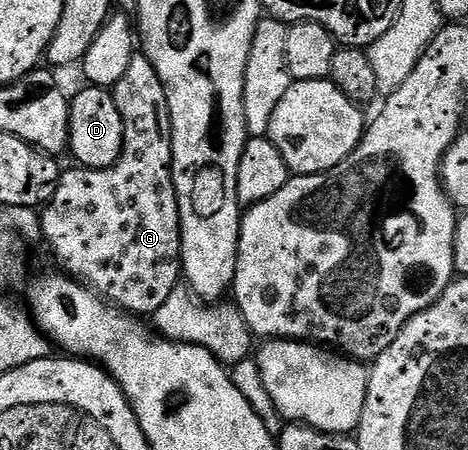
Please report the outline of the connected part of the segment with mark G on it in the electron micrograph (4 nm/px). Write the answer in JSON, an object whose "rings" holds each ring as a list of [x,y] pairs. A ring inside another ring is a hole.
{"rings":[[[136,54],[126,69],[124,75],[116,86],[111,89],[114,102],[118,102],[118,114],[122,114],[122,126],[124,127],[124,149],[118,158],[118,162],[109,168],[97,168],[95,170],[75,170],[76,172],[61,171],[60,181],[54,190],[54,194],[49,198],[48,203],[43,205],[38,216],[38,228],[44,231],[44,240],[52,247],[54,255],[60,259],[60,264],[65,273],[73,280],[80,281],[84,287],[96,293],[102,300],[107,300],[109,304],[137,317],[148,318],[152,313],[174,294],[176,288],[182,284],[182,265],[180,262],[180,211],[178,210],[178,198],[176,197],[176,187],[172,177],[172,119],[170,118],[170,106],[166,98],[166,90],[162,78],[158,78],[158,70],[148,61],[148,57],[143,54]]]}

